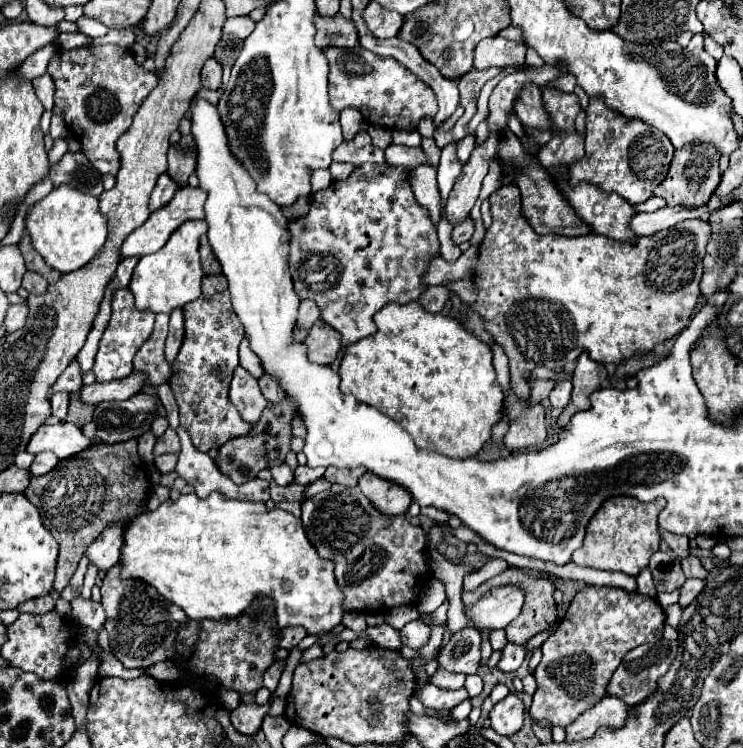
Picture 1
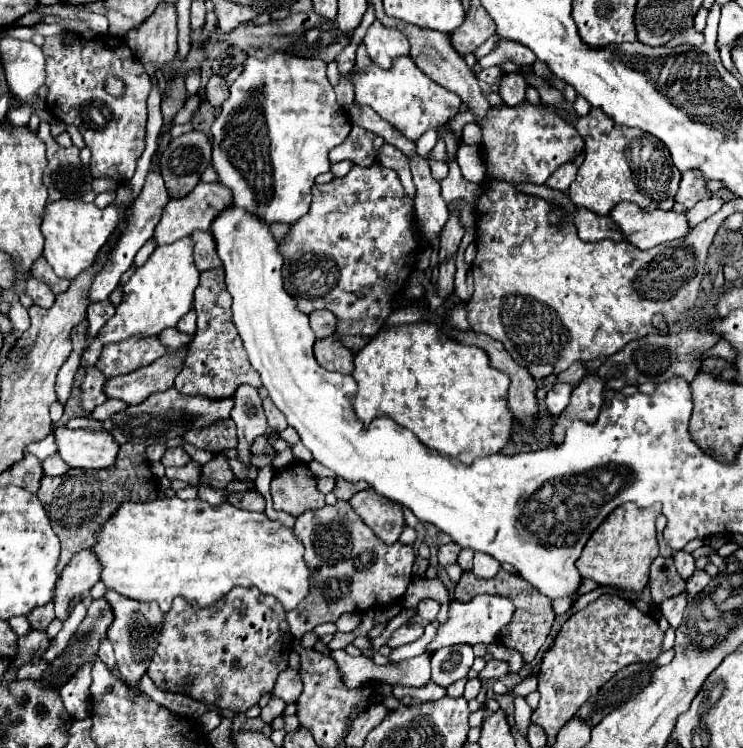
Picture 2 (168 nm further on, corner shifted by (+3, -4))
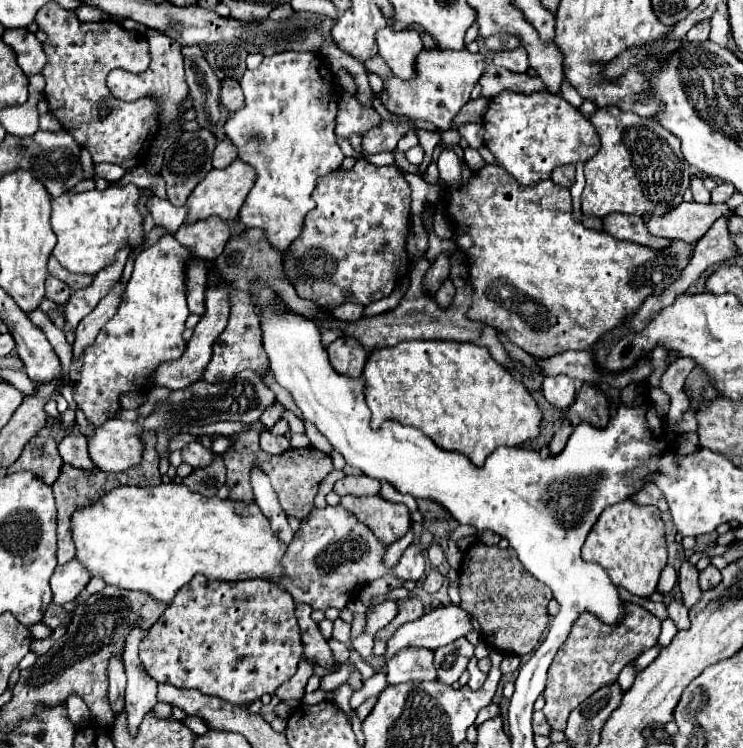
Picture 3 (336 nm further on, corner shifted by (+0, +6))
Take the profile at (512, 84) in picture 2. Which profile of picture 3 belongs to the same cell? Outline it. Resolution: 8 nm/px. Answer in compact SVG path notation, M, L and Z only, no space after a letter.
M520 45L512 51L498 51L494 53L494 65L498 67L506 67L514 73L526 73L528 69L528 55L526 55L526 49Z

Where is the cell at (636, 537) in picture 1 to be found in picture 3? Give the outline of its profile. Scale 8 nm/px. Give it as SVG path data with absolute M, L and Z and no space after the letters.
M630 499L610 505L610 509L602 511L602 517L598 517L594 529L588 533L582 547L582 559L600 563L608 571L614 585L648 599L658 591L660 573L668 561L660 511L656 507L640 507Z

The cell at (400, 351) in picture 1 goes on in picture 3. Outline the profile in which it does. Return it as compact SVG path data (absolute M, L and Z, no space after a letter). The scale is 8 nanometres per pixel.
M424 341L376 349L368 357L364 379L374 429L384 421L412 425L440 449L458 451L476 467L482 467L496 447L518 447L540 433L542 411L530 391L498 365L486 347L474 343Z

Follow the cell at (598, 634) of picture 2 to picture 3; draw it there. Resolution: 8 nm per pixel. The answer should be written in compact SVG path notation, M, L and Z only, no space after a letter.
M634 603L626 605L626 617L616 627L600 623L596 617L590 617L590 613L580 615L548 669L548 681L544 689L546 705L542 709L548 725L556 731L564 731L568 715L602 685L612 685L628 663L632 663L642 651L656 645L658 635L660 619Z

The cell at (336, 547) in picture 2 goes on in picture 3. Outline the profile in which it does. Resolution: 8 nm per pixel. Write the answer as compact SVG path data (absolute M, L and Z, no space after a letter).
M328 505L324 509L314 509L302 521L300 531L294 535L292 543L286 549L286 555L282 557L282 569L286 577L298 579L302 585L288 585L284 581L278 585L280 589L288 591L294 601L308 603L312 605L312 609L326 611L330 607L344 609L348 597L356 597L362 587L382 575L396 575L400 579L420 581L426 569L426 559L422 557L422 549L418 545L408 545L408 549L402 553L402 559L392 569L382 563L384 551L386 545L380 543L374 533L344 507Z

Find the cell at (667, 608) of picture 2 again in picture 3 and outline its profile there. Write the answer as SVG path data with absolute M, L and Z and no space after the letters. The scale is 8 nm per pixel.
M672 601L672 603L668 605L668 617L674 621L674 625L676 625L676 629L678 629L678 631L680 631L680 629L688 629L688 627L690 627L688 609L686 609L682 603L678 603L678 601Z

